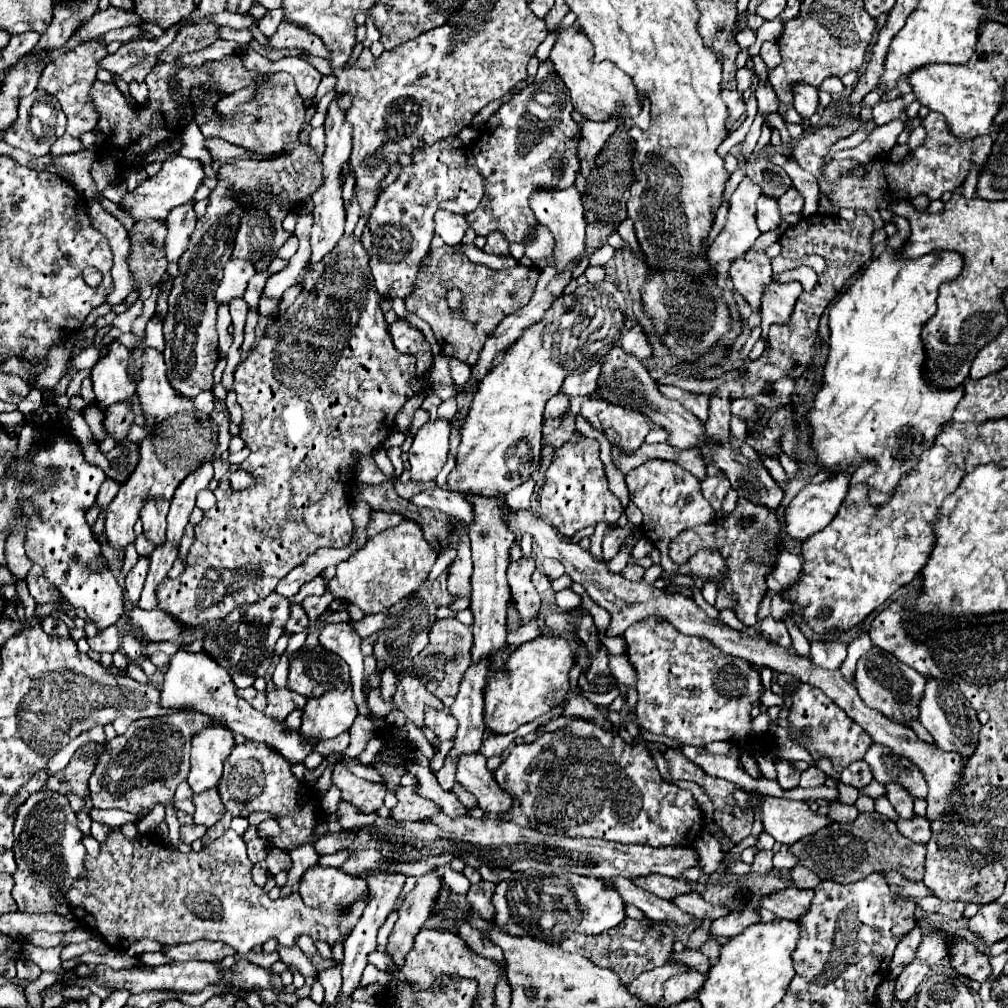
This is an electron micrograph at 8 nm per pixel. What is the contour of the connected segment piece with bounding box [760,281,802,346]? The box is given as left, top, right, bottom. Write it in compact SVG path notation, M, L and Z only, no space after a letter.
M770 281L770 285L764 287L762 293L762 334L765 346L768 345L768 331L772 323L784 323L792 315L792 305L802 293L802 285L798 281L788 281L788 283L778 283Z

